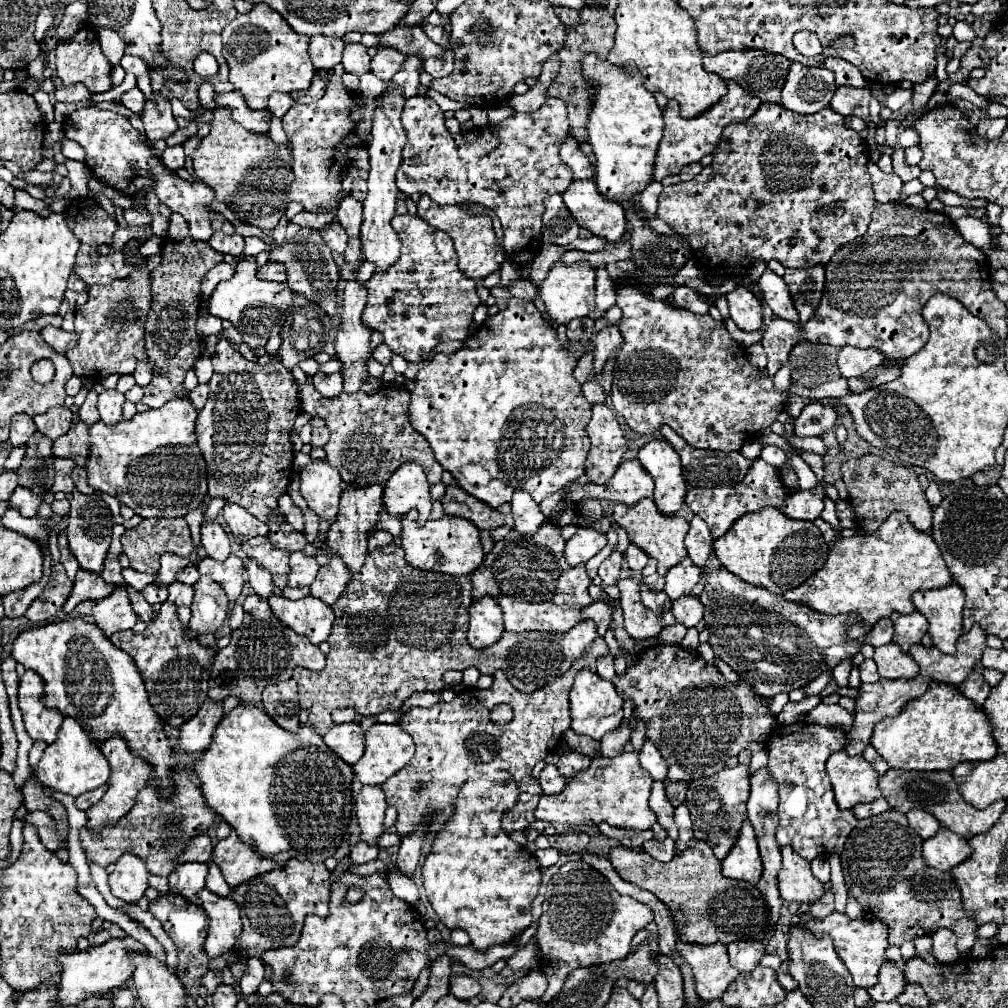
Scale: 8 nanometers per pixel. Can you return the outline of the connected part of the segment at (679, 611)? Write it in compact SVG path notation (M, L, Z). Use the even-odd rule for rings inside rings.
M679 596L673 600L673 616L679 624L691 628L697 626L697 622L703 618L703 604L695 596Z

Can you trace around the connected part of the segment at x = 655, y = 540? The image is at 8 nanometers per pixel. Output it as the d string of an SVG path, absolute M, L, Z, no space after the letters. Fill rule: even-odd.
M645 498L645 500L641 500L635 506L615 504L613 512L611 512L611 518L613 518L615 524L625 528L629 540L635 546L639 546L643 552L647 552L651 558L657 560L657 572L661 576L665 576L665 572L669 568L673 568L675 564L679 564L687 556L683 540L687 536L689 524L683 518L679 518L679 516L661 516L661 512L657 512L657 506L653 504L651 498Z

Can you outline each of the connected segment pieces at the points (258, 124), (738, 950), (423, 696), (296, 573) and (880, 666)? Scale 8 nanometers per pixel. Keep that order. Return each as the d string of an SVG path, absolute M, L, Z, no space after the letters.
M237 92L215 94L213 100L217 102L217 106L231 110L231 118L235 122L239 122L245 130L249 130L253 134L255 132L257 134L269 134L269 122L273 118L273 114L267 108L261 112L253 112L251 108L245 108L245 100L241 100L241 96L237 96Z
M739 940L727 946L727 954L729 954L731 964L739 972L751 972L753 968L759 966L761 956L765 954L765 946L755 940Z
M419 692L419 694L411 694L411 698L407 698L407 704L401 706L401 716L407 714L411 708L432 706L440 698L441 692Z
M293 552L291 554L291 572L289 572L289 586L291 588L301 588L301 586L311 586L315 576L317 576L319 564L313 556L305 556L303 552Z
M893 642L877 648L873 660L877 664L877 672L881 678L889 678L889 680L913 678L919 672L915 660L911 660L911 656L901 652L901 648L897 648L897 644Z

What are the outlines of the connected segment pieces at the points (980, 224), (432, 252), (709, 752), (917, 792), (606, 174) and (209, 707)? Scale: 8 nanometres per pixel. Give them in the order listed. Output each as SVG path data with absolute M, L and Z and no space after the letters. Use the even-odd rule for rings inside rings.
M963 216L963 218L955 220L955 226L965 240L975 244L983 252L991 250L991 234L989 234L989 224L987 222L983 222L981 218Z
M395 216L393 230L401 240L397 264L375 272L367 280L367 306L361 322L369 330L383 334L383 344L407 362L423 362L439 342L465 340L473 322L473 310L479 306L475 280L465 280L457 268L457 252L447 232L439 232L419 216Z
M653 646L647 648L635 666L619 678L613 678L621 696L629 696L635 704L637 718L647 724L647 738L657 744L661 756L667 762L667 782L691 782L695 778L711 776L727 766L731 756L737 756L749 746L749 742L763 742L775 726L775 718L769 714L769 700L757 696L745 680L729 686L717 666L709 666L697 652L687 652L679 646Z
M887 770L881 780L879 780L879 788L883 792L883 798L889 802L889 806L897 812L911 812L915 808L927 810L929 814L933 814L945 828L953 830L955 834L963 836L963 838L973 838L975 834L987 832L997 818L1001 816L1001 812L1005 810L1005 802L997 800L991 806L987 806L985 810L977 810L971 804L967 804L959 790L957 784L951 776L951 772L905 772L905 770Z
M589 54L583 58L583 76L595 90L589 110L589 144L597 158L597 190L613 202L635 200L651 182L657 146L663 138L663 118L653 94L643 88L637 68L617 68Z
M205 700L201 710L179 728L181 752L203 752L211 744L211 734L223 718L223 702Z

